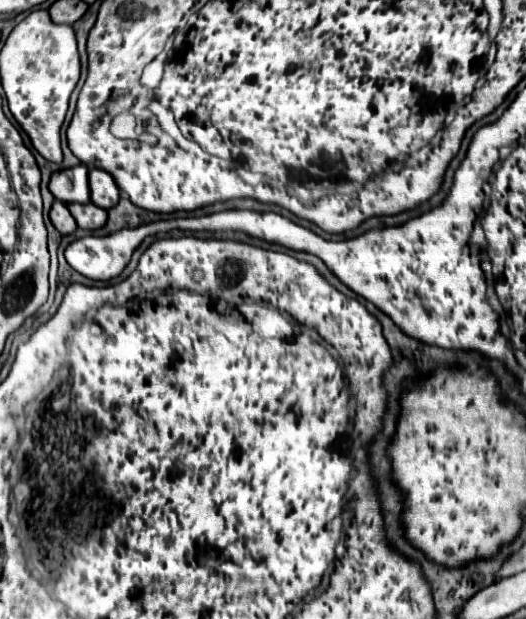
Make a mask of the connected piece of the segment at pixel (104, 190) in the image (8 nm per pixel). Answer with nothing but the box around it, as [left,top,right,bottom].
[89,168,119,210]

